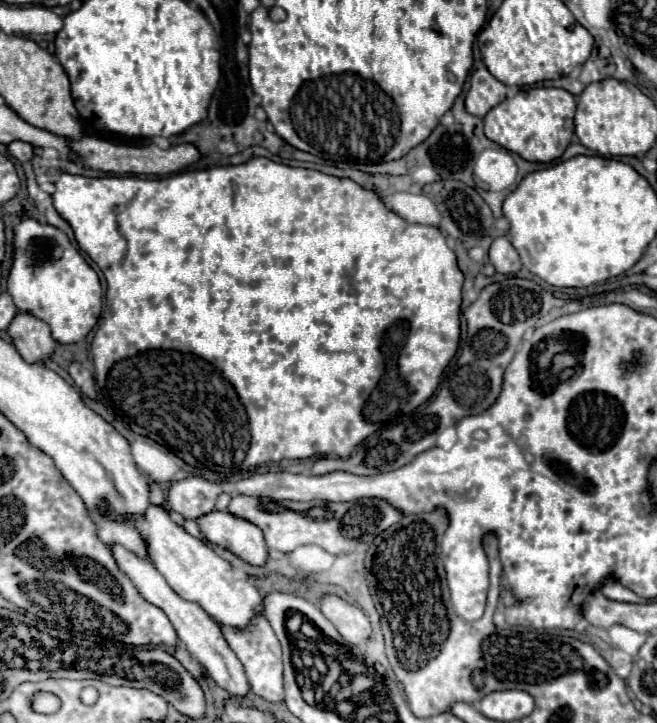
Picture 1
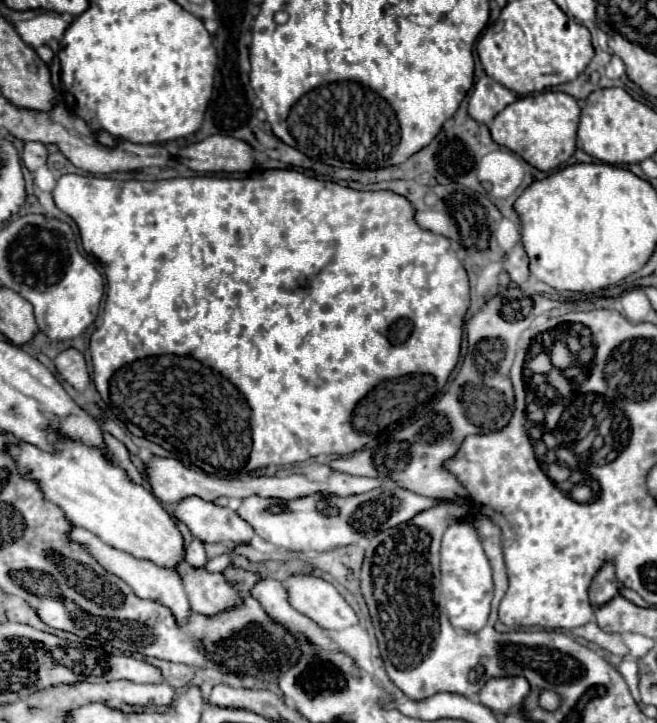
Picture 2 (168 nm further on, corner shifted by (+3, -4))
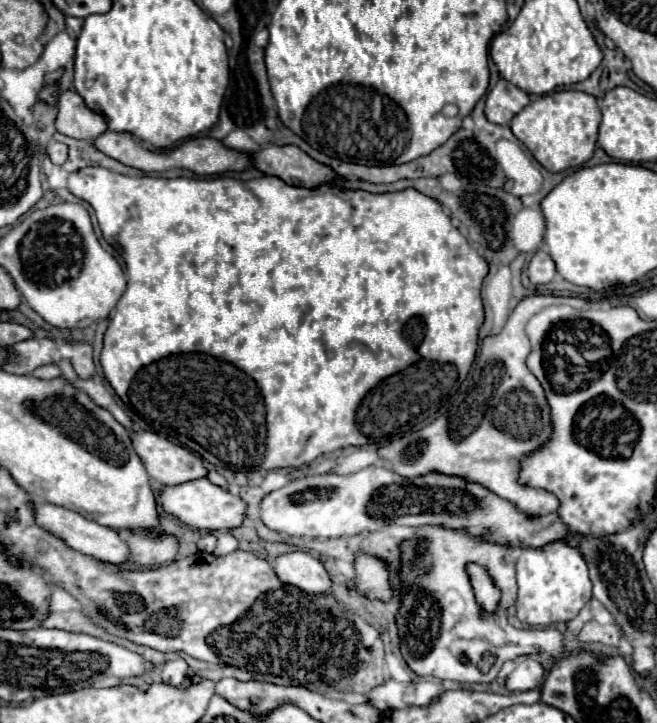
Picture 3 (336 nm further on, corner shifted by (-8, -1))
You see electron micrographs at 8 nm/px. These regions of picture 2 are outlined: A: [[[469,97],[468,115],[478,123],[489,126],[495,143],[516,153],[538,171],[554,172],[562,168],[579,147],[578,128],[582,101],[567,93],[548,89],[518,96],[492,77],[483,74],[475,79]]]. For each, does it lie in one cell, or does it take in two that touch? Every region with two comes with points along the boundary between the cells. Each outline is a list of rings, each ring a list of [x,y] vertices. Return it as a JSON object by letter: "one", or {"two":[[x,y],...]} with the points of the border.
{"A":{"two":[[518,96],[513,102],[507,104],[492,119],[489,125]]}}

